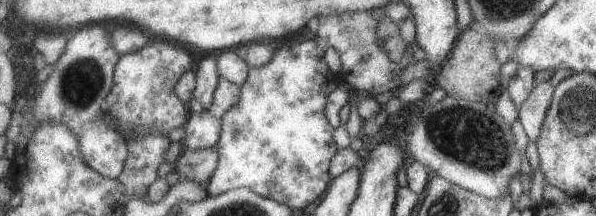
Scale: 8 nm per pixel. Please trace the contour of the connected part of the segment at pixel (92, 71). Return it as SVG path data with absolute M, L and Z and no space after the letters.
M95 23L70 35L63 57L55 63L36 95L40 122L67 122L79 136L85 161L95 171L111 179L124 173L131 156L126 137L104 120L108 95L113 89L116 67L122 56L113 45L112 27L107 27L107 23Z

